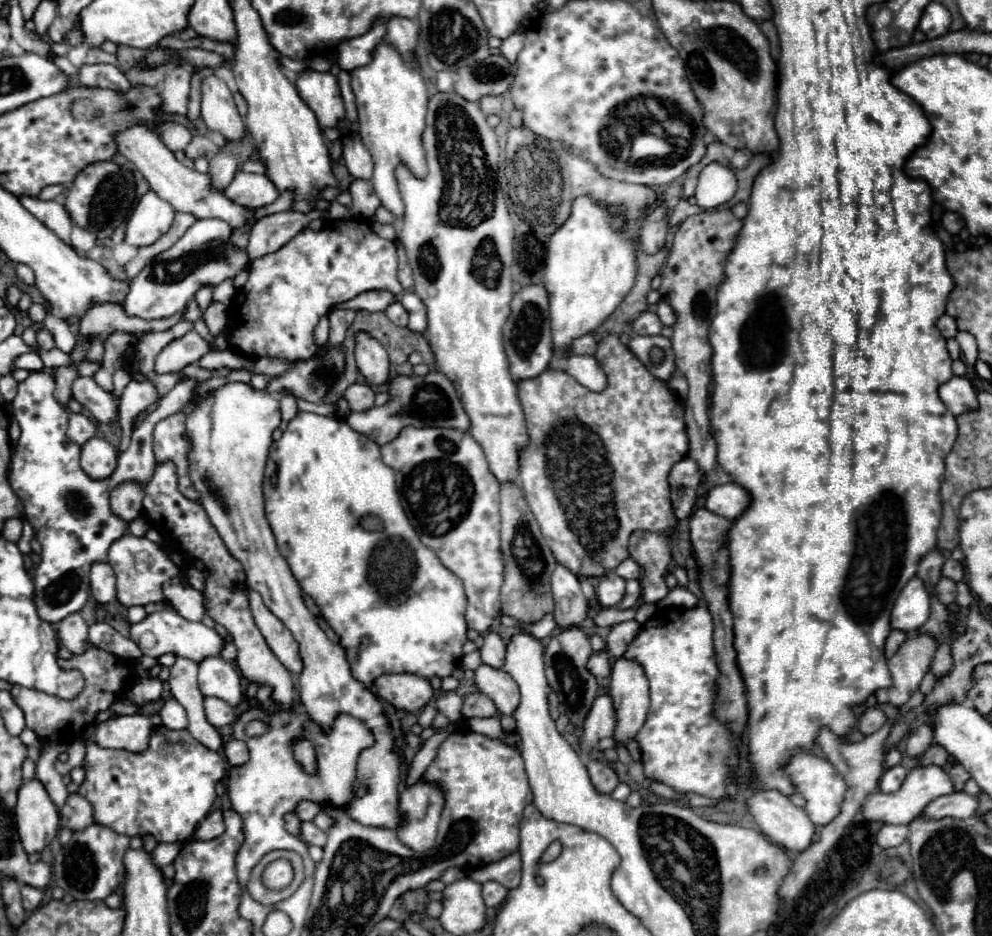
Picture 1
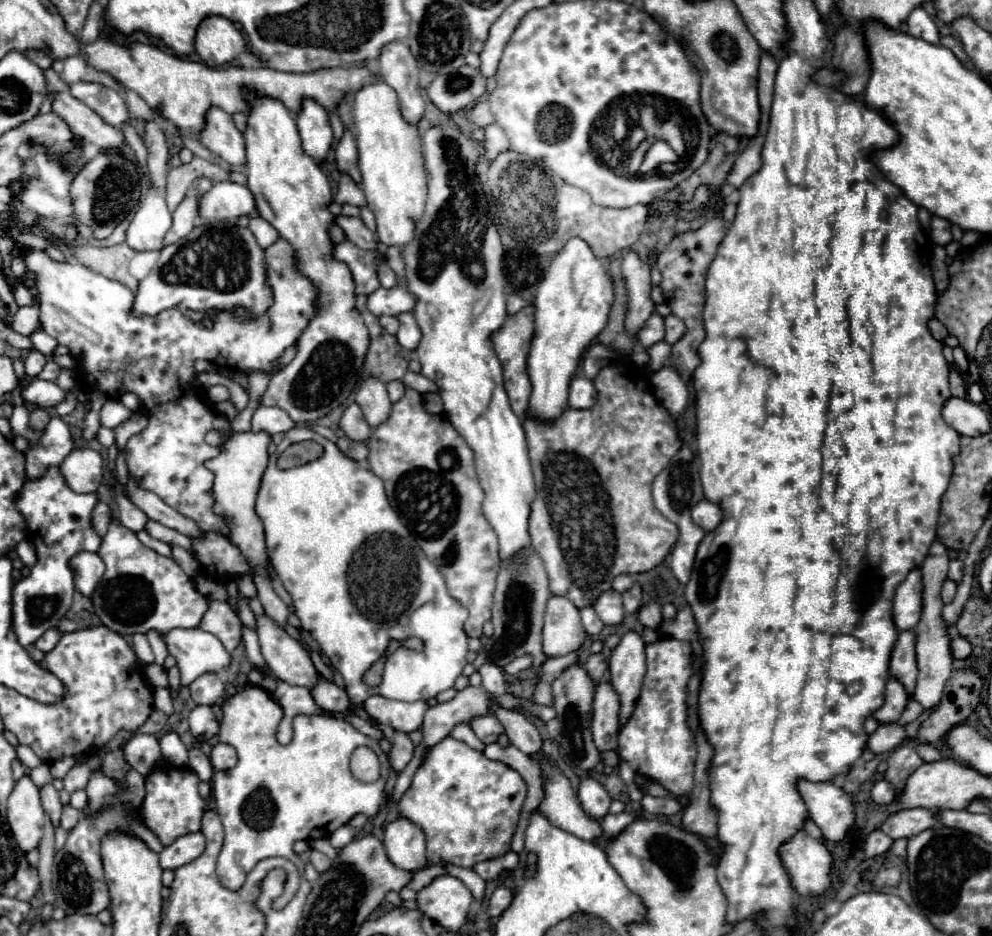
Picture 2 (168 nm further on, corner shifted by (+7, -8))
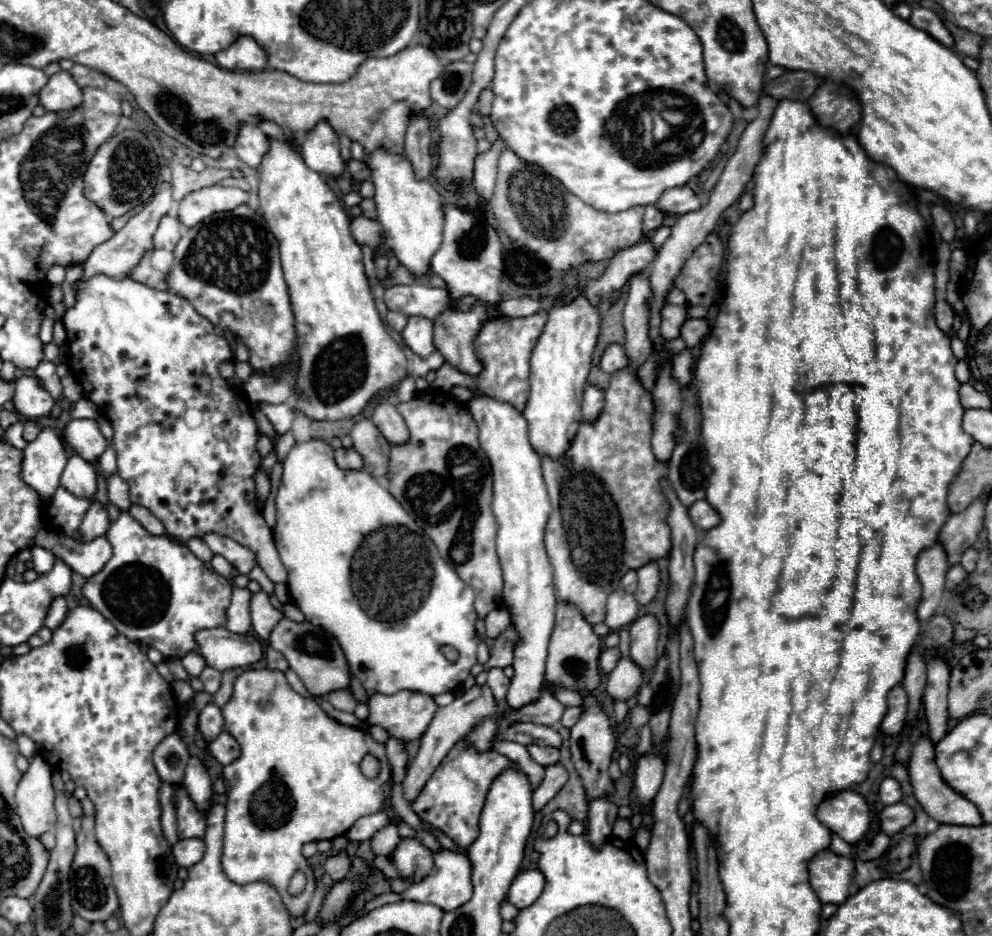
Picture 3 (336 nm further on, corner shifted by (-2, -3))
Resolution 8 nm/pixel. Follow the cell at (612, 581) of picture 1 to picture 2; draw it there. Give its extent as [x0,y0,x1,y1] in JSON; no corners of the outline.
[593,589,623,625]

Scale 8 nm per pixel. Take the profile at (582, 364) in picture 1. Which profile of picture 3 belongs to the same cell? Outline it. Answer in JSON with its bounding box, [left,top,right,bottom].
[582,386,604,422]

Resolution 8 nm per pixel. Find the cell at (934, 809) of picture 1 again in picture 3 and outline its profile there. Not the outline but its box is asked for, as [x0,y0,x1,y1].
[880,802,914,836]

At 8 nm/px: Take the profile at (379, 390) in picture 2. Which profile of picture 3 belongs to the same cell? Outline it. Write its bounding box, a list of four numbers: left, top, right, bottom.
[372,400,410,446]

